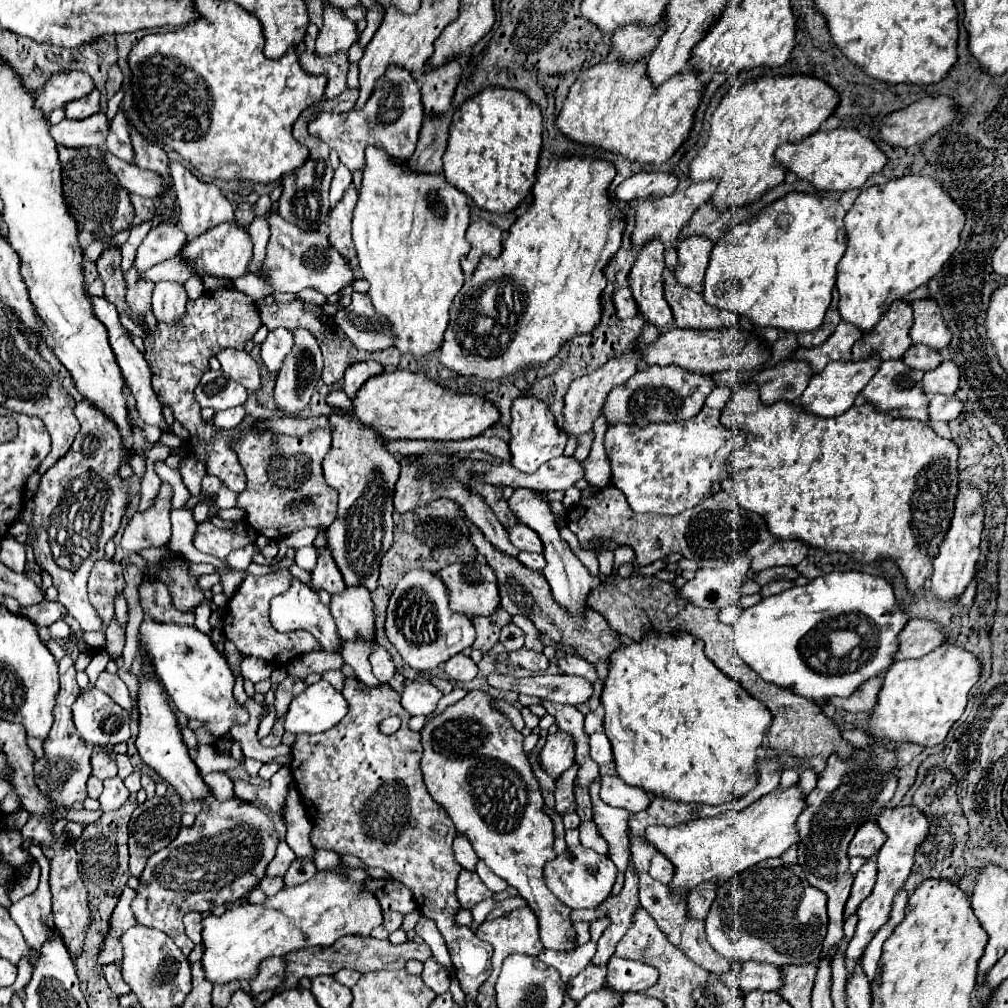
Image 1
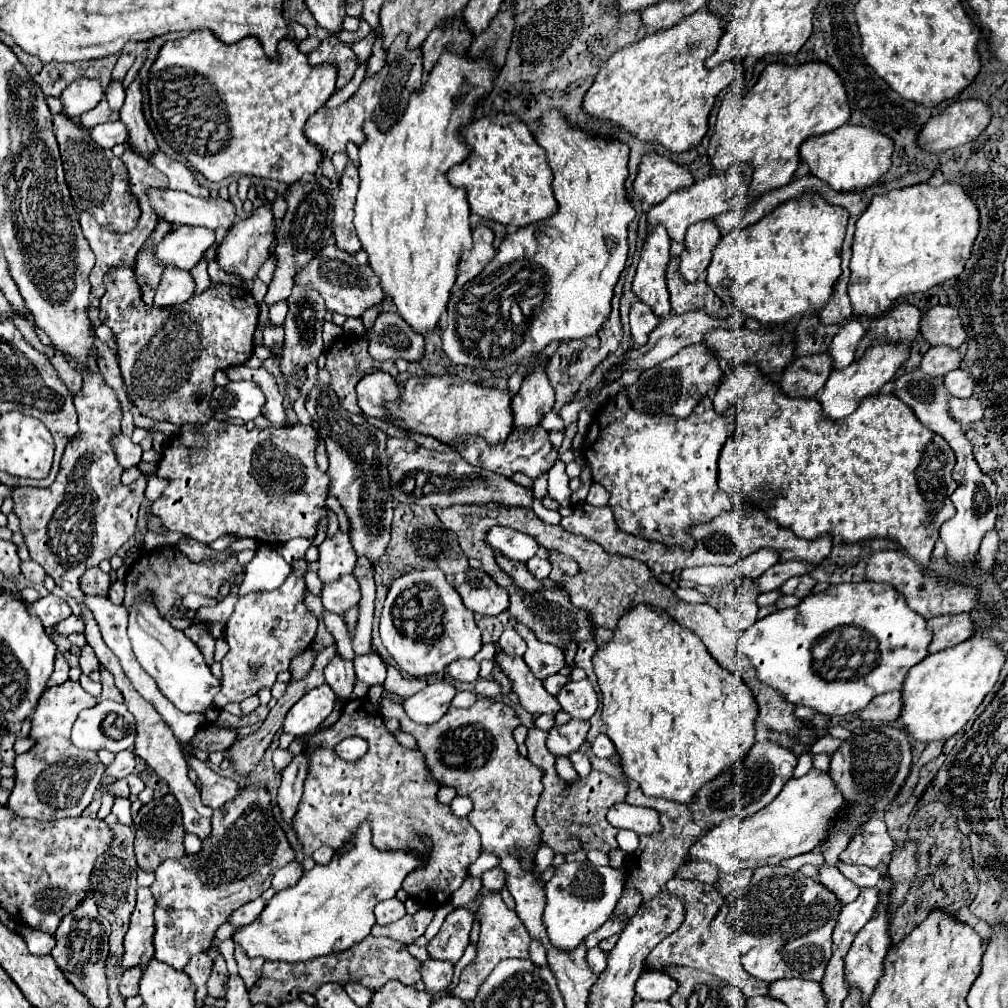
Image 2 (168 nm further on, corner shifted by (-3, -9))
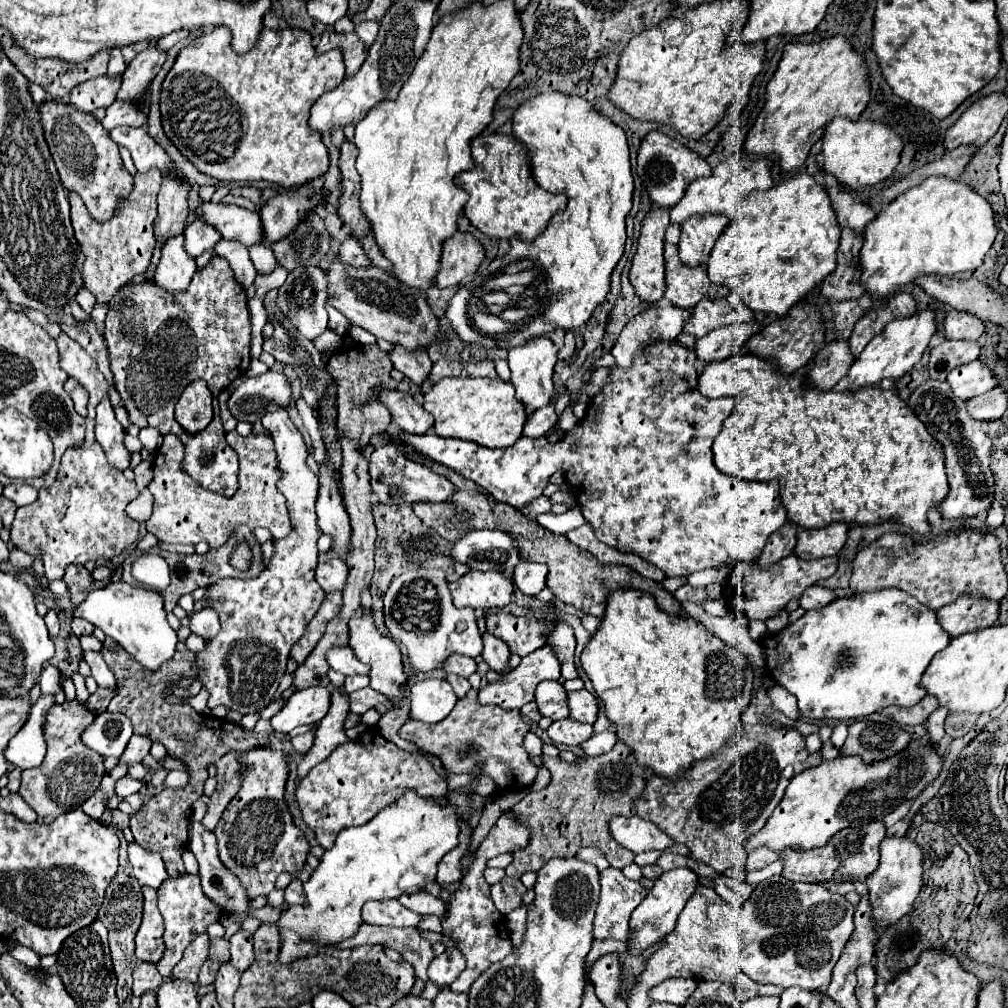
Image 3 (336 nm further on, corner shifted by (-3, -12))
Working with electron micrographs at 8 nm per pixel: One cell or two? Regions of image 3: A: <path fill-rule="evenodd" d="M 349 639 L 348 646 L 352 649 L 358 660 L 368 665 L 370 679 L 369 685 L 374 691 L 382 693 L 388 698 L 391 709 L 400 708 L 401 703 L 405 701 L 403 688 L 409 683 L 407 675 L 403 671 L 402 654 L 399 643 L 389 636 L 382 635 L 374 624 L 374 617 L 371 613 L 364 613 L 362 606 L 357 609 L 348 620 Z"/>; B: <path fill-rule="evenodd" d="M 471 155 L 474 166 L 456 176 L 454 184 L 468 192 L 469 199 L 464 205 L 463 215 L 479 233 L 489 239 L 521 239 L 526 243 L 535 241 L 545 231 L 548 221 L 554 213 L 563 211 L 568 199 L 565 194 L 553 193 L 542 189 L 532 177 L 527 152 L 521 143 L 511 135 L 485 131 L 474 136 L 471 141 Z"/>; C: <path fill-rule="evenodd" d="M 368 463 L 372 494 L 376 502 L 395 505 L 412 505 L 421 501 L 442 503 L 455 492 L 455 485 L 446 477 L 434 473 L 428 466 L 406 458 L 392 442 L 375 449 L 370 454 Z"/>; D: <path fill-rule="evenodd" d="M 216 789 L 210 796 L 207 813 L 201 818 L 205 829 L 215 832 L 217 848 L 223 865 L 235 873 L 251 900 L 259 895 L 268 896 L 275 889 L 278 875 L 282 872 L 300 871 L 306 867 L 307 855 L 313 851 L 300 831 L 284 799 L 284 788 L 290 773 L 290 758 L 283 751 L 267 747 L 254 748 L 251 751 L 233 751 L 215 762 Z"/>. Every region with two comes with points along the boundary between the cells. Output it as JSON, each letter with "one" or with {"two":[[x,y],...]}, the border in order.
{"A":"one","B":"one","C":"one","D":{"two":[[241,752],[238,757],[239,787],[227,803],[215,831]]}}

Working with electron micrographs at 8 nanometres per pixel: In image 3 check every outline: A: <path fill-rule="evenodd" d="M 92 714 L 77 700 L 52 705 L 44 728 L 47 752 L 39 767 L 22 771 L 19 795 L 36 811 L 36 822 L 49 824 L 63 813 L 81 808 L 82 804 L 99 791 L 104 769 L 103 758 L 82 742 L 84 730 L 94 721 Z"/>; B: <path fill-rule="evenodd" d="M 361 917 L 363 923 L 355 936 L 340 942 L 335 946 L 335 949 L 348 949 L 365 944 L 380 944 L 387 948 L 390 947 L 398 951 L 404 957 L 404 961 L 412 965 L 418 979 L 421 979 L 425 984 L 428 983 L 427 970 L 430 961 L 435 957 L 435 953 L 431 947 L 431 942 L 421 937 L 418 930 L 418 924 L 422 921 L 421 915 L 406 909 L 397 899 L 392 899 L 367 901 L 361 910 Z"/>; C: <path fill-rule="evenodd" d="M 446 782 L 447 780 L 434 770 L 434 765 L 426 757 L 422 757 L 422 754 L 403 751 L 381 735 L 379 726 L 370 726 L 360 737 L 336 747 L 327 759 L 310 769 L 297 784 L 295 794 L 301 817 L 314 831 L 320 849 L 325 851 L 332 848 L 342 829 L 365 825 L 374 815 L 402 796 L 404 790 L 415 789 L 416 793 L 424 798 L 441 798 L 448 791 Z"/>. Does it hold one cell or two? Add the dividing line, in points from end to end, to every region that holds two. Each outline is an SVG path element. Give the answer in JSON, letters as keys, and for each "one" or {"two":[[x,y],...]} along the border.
{"A":"one","B":{"two":[[363,923],[415,926],[417,928]]},"C":"one"}

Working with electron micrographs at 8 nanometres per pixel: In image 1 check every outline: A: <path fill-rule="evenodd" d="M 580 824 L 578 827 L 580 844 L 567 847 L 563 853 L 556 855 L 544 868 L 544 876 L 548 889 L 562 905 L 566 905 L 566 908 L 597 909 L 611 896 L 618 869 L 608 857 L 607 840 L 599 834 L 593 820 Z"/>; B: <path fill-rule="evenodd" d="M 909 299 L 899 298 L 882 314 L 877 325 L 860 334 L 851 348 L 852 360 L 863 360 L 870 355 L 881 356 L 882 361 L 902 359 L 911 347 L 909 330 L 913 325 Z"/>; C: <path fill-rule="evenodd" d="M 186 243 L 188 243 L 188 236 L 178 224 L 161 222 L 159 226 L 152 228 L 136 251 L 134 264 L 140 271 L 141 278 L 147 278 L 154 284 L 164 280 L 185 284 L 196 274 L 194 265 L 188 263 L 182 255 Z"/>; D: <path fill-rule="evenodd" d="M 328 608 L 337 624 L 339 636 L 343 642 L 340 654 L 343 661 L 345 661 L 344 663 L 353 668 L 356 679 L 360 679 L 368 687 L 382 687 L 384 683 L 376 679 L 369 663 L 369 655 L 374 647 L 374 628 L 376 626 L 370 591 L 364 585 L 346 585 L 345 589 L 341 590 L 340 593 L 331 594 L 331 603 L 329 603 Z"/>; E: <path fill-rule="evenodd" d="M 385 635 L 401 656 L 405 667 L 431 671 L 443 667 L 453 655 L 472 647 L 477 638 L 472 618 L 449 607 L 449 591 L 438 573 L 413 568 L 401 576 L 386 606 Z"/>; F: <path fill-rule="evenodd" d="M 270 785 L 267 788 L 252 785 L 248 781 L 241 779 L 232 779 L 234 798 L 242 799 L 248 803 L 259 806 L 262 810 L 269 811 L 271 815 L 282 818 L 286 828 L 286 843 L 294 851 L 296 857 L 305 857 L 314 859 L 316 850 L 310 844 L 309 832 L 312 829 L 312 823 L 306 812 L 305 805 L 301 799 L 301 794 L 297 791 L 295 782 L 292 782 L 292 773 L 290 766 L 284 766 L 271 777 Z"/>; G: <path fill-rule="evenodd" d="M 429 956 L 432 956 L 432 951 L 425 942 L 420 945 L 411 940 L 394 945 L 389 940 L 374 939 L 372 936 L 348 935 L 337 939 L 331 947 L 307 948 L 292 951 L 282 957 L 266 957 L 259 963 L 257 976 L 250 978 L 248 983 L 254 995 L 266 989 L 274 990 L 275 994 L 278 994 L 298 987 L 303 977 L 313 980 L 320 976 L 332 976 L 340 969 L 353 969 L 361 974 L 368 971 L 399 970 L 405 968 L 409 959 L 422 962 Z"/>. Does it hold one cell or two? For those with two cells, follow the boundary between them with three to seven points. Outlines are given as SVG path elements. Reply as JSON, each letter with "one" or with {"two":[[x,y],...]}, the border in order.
{"A":{"two":[[580,844],[594,849],[607,855]]},"B":"one","C":{"two":[[181,254],[159,262],[141,274]]},"D":{"two":[[343,643],[358,636],[373,643]]},"E":"one","F":{"two":[[291,782],[287,785],[285,792],[284,804],[281,808],[282,817]]},"G":{"two":[[282,957],[284,972],[281,982],[274,990]]}}

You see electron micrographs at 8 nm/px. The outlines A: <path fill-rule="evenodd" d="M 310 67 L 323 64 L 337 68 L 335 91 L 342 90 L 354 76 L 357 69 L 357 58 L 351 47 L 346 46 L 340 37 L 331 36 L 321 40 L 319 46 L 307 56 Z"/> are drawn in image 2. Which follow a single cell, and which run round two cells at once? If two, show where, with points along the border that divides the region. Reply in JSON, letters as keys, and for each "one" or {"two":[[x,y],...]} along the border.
{"A":"one"}

